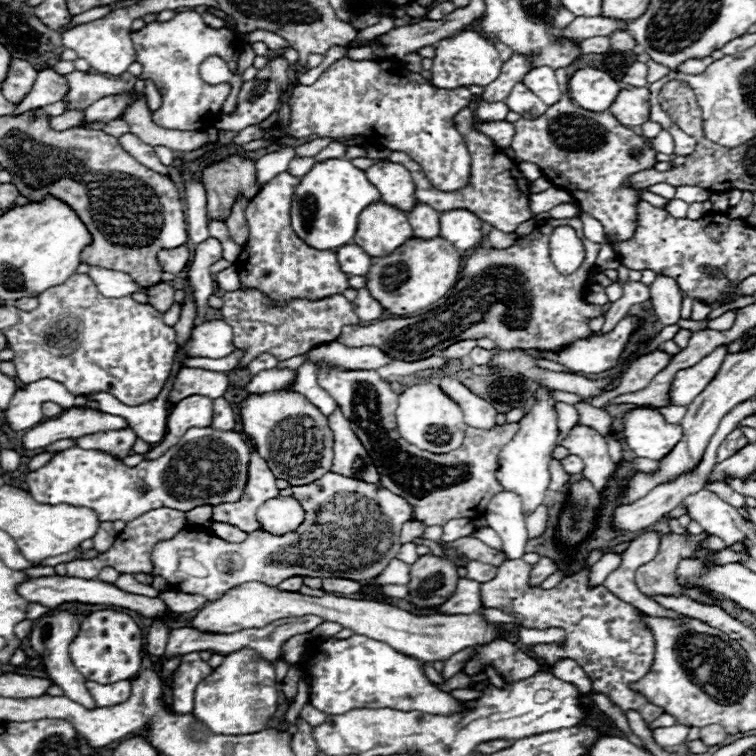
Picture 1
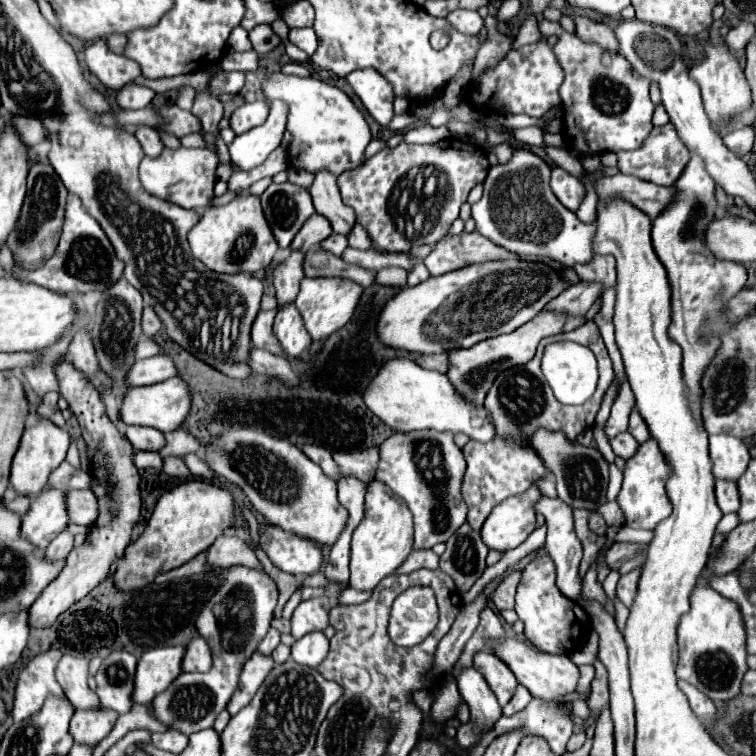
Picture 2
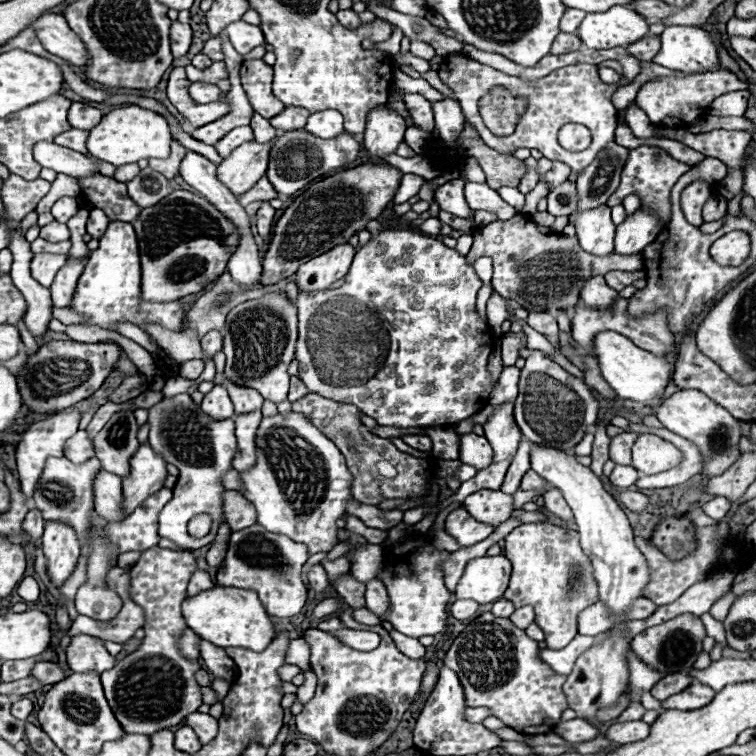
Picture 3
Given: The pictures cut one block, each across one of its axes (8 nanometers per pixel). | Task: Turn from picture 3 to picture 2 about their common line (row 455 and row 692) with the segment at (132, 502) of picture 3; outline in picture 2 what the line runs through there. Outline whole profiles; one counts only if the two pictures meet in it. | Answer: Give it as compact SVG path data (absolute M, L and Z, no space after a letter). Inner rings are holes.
M158 646L146 650L140 656L134 688L136 704L150 704L152 696L156 696L156 692L162 692L182 672L184 652L184 646Z

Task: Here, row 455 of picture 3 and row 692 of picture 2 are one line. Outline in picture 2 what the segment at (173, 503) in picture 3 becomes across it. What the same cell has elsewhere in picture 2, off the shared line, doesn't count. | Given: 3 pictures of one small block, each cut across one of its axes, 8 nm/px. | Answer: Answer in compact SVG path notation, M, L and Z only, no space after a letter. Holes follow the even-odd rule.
M206 552L192 558L192 562L159 574L154 582L163 584L173 580L194 576L200 572L214 572L224 578L216 596L202 608L196 618L196 628L200 636L208 642L212 650L212 670L206 674L186 674L182 672L164 692L160 692L152 700L154 718L168 728L174 728L184 734L192 734L204 728L212 728L216 716L226 708L232 694L238 688L238 676L248 660L254 654L256 644L266 636L272 622L272 612L278 602L278 590L272 578L264 572L246 568L246 566L232 566L232 568L212 568L206 564Z

